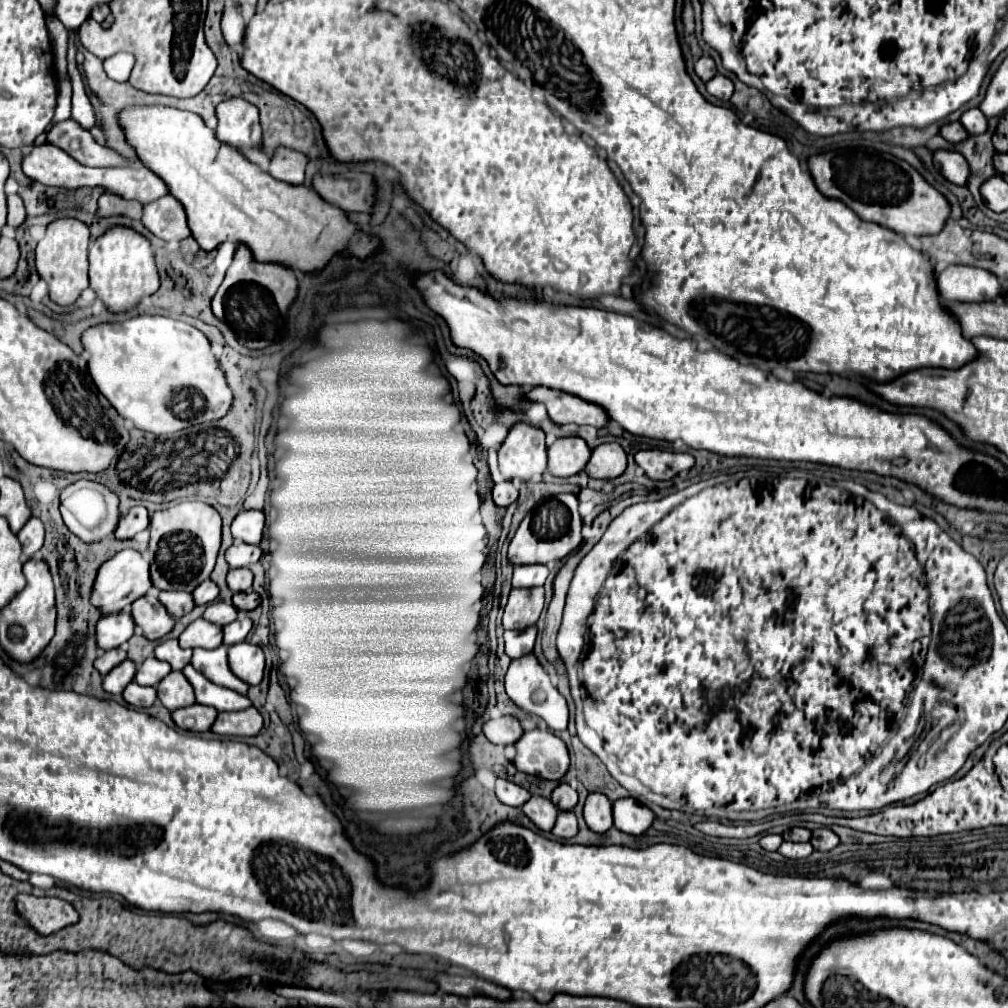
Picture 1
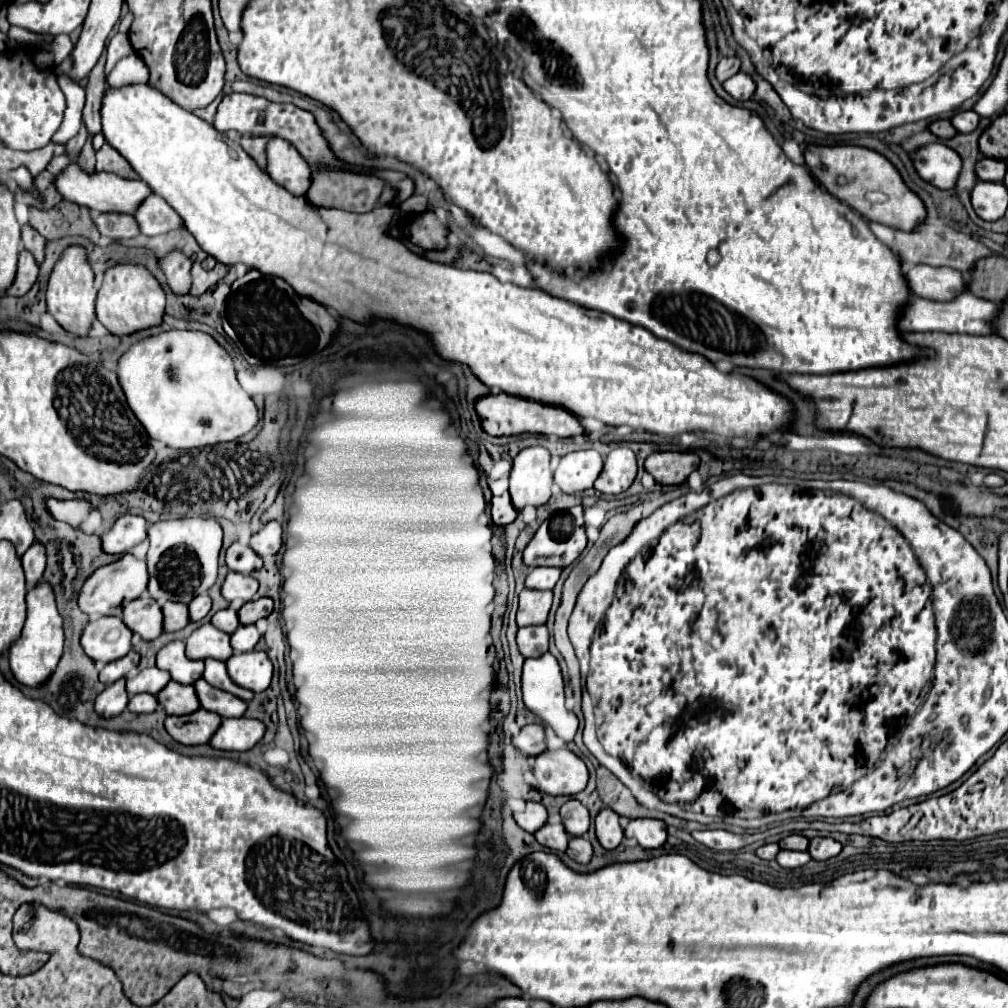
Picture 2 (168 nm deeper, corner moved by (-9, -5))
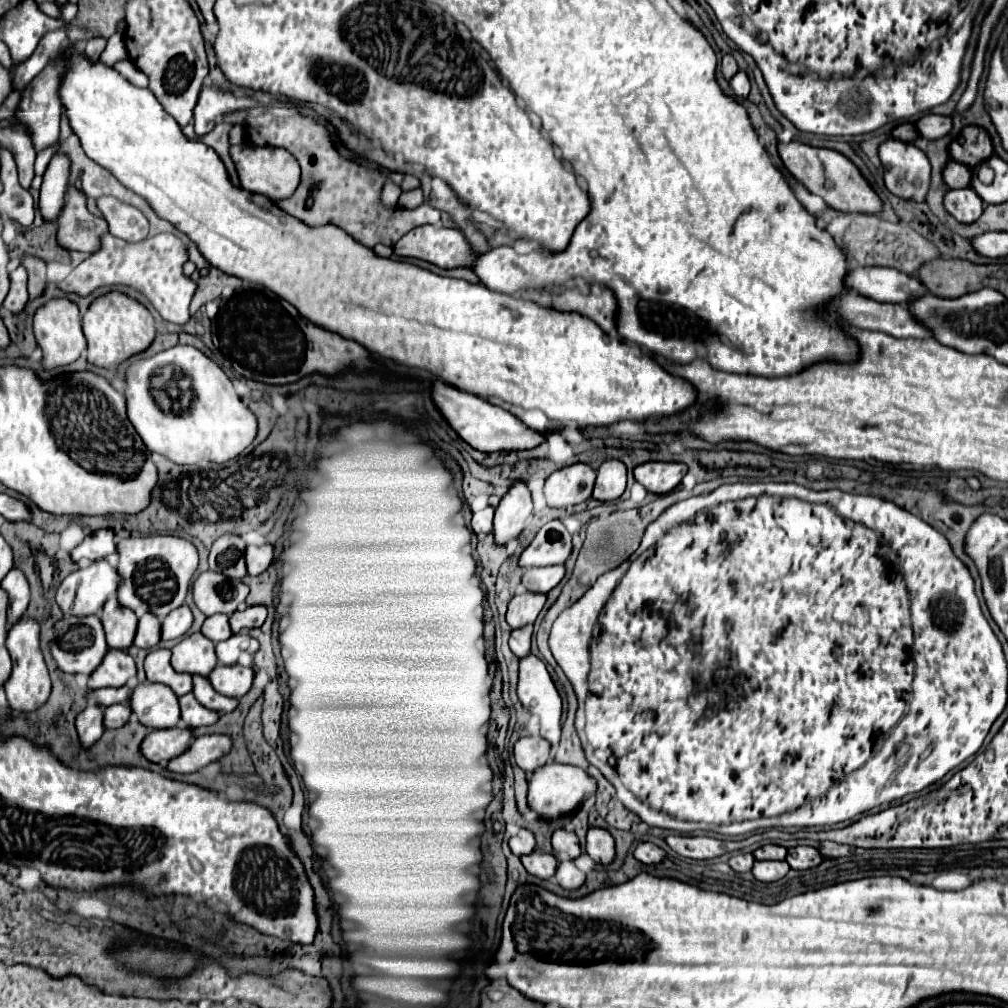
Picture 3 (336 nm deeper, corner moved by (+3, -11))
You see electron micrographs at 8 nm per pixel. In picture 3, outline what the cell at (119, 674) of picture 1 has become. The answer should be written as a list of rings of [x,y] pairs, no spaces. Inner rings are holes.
[[[87,705],[87,709],[77,715],[77,735],[81,747],[91,747],[103,735],[103,731],[103,709]]]

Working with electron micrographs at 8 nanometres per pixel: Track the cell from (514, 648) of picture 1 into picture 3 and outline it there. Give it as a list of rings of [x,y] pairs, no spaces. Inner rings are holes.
[[[533,625],[519,627],[519,629],[515,629],[515,631],[511,633],[509,647],[511,647],[511,651],[513,651],[517,657],[529,655],[529,651],[531,651],[531,635],[533,635]]]

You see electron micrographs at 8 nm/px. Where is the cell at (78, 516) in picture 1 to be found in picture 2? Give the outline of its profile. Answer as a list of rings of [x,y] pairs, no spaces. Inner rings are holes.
[[[49,499],[47,501],[49,513],[59,519],[69,523],[75,529],[81,529],[81,523],[89,517],[89,513],[95,509],[89,499],[69,499],[69,501],[57,501]]]

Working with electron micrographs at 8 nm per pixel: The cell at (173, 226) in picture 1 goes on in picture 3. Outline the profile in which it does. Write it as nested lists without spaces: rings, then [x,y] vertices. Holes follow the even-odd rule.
[[[99,197],[97,207],[103,213],[105,221],[109,221],[111,235],[125,241],[133,241],[133,243],[147,237],[149,223],[139,209],[127,203],[121,203],[115,197]]]

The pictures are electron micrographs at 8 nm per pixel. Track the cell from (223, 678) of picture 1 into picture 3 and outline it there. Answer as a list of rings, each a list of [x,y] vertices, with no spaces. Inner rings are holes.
[[[193,675],[193,695],[203,707],[207,707],[215,713],[221,713],[221,715],[231,713],[239,705],[239,699],[231,699],[231,697],[225,697],[221,693],[217,693],[211,687],[209,679],[201,677],[201,675]]]

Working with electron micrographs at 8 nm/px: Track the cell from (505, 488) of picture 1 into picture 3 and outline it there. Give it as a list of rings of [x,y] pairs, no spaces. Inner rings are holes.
[[[485,507],[483,511],[475,513],[471,519],[471,529],[475,535],[485,535],[493,527],[493,507]]]

